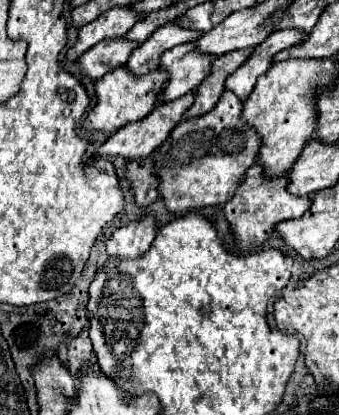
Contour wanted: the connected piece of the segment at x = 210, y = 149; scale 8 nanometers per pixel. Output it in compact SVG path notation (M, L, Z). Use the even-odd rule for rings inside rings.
M225 91L209 113L181 121L167 141L153 151L153 173L159 179L157 191L169 213L223 205L237 191L261 147L253 127L241 121L241 109L243 103L231 91Z

